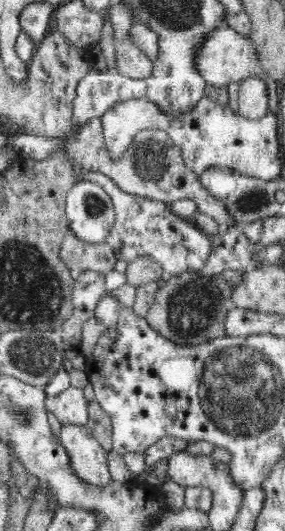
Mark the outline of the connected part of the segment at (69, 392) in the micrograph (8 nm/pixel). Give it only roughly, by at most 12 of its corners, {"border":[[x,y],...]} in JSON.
{"border":[[80,388],[48,397],[46,412],[62,424],[85,426],[89,403]]}

